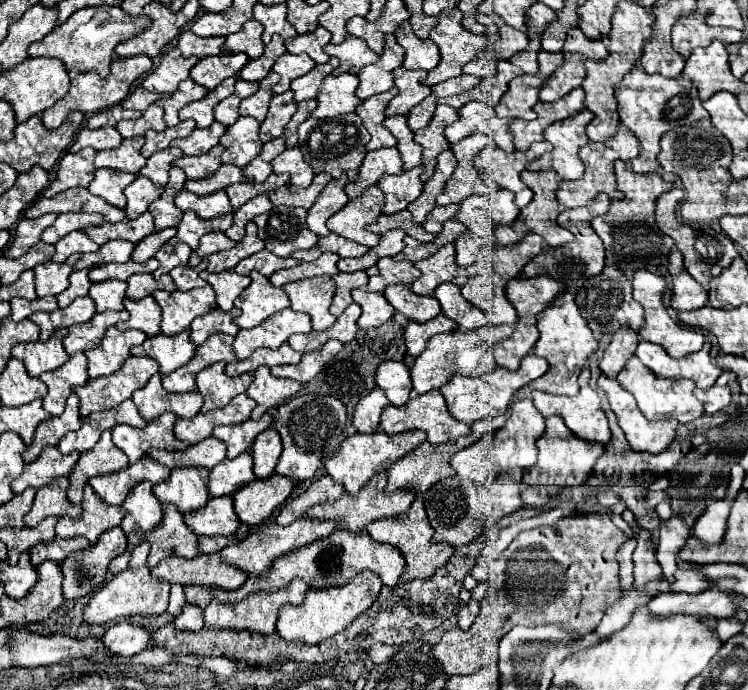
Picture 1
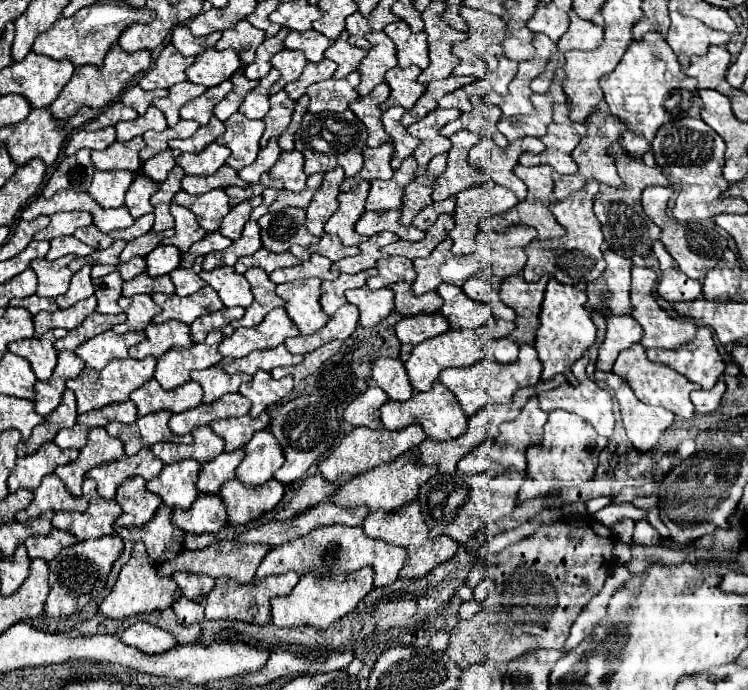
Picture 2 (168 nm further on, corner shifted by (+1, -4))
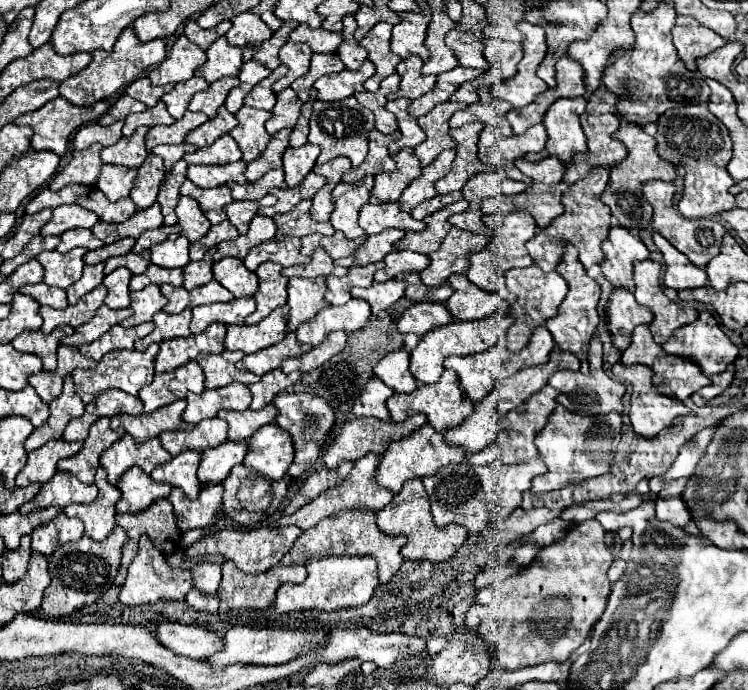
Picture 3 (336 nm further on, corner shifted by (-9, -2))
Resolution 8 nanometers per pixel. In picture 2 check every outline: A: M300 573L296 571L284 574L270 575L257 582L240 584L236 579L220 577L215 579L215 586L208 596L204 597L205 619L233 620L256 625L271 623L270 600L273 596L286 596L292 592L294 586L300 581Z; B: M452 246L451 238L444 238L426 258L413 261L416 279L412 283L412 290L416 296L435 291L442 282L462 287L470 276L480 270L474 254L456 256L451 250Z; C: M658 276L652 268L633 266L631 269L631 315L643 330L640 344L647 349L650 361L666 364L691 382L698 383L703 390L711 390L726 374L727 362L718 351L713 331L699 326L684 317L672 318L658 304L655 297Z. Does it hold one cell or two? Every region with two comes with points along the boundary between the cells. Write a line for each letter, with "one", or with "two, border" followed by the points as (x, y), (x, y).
A: one
B: one
C: two, border (697, 325), (693, 338), (690, 341), (674, 348), (655, 347), (647, 349)

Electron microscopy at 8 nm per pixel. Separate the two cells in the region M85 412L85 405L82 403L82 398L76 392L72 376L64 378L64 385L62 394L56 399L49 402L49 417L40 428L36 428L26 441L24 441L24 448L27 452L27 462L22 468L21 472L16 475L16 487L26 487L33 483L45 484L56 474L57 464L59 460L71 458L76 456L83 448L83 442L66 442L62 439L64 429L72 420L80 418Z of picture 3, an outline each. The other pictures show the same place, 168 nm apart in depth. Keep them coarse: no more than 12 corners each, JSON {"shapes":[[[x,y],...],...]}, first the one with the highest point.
{"shapes":[[[72,376],[49,402],[49,417],[24,448],[30,453],[52,440],[85,412]],[[52,440],[27,453],[16,487],[45,484],[83,442]]]}

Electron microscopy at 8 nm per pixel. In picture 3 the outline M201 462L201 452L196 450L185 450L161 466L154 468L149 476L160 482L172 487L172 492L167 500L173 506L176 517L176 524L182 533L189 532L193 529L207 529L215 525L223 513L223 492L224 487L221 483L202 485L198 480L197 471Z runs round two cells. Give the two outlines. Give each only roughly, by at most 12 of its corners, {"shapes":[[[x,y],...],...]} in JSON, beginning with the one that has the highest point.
{"shapes":[[[185,450],[154,468],[155,482],[195,499],[201,452]],[[221,483],[203,485],[195,499],[172,487],[182,533],[207,529],[223,513]]]}

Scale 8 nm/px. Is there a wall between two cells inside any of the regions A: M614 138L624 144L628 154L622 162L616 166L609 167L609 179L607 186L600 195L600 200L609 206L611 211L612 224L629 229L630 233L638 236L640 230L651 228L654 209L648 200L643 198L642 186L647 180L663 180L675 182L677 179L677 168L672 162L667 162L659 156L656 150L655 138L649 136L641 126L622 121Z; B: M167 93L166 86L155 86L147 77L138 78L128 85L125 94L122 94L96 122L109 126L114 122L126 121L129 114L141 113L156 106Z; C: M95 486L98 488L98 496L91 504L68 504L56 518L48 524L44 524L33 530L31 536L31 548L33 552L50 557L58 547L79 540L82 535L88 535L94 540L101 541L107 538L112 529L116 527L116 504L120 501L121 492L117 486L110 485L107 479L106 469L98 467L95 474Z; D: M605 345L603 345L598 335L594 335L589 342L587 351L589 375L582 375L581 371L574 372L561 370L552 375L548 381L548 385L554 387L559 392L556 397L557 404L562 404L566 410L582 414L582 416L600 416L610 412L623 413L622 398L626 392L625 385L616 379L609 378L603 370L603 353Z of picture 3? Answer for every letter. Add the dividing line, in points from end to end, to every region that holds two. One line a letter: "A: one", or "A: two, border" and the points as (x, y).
A: one
B: two, border (125, 94), (127, 93), (141, 101), (147, 107)
C: two, border (63, 513), (77, 517), (83, 523), (85, 534)
D: one

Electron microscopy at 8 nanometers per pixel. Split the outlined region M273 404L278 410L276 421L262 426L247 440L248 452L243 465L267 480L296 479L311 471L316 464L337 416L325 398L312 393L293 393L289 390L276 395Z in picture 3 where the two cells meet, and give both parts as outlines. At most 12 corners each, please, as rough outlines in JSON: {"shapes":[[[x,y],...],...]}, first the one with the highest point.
{"shapes":[[[276,395],[275,423],[290,434],[288,480],[311,471],[337,416],[325,398]],[[276,423],[247,440],[245,467],[286,479],[293,440]]]}

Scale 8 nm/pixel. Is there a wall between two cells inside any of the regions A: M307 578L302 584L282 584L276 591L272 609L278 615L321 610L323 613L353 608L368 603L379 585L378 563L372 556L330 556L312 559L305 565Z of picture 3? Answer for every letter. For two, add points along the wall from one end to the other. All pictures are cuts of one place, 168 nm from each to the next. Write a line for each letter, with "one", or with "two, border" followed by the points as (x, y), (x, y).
A: one

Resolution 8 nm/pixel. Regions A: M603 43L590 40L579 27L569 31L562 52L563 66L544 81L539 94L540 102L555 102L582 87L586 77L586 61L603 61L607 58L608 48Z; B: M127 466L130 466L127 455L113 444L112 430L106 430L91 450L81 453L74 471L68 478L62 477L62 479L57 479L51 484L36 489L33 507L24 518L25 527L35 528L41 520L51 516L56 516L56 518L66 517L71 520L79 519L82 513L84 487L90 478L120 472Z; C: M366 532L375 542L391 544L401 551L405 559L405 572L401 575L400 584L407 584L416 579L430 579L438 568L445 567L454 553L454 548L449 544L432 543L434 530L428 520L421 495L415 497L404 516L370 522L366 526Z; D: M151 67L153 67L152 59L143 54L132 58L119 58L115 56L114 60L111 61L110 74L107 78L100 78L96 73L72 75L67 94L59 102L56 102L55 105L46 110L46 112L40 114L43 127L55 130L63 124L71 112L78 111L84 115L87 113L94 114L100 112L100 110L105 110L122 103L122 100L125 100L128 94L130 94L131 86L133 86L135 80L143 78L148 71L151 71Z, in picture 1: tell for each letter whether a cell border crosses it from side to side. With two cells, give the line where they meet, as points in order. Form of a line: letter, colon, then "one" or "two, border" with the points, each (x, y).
A: one
B: two, border (68, 478), (69, 484), (65, 495), (73, 503), (81, 505)
C: one
D: one

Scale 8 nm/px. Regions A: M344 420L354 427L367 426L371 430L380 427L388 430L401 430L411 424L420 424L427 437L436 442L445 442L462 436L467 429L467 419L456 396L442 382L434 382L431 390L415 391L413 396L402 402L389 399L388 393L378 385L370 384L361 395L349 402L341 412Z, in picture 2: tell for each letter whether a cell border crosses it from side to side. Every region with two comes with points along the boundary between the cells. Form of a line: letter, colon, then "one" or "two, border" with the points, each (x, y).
A: two, border (388, 398), (379, 407), (378, 411), (380, 423), (383, 426)

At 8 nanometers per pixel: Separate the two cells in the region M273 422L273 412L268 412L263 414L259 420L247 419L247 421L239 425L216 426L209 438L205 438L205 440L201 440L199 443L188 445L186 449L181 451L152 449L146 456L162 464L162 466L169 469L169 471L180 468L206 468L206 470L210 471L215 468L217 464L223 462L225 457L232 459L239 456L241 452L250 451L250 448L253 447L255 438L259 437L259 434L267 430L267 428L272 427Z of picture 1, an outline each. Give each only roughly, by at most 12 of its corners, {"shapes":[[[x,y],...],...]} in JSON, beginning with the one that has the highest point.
{"shapes":[[[259,420],[221,425],[212,435],[226,444],[226,458],[250,451],[255,438],[274,422]],[[211,435],[181,451],[146,456],[169,471],[225,460],[226,444]]]}

